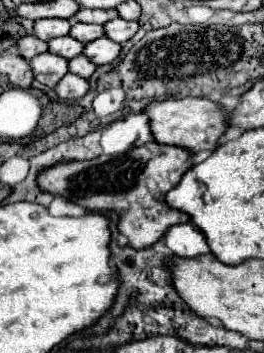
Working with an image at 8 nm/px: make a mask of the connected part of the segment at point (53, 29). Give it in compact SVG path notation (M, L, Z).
M46 18L46 20L36 20L34 22L34 34L48 42L50 38L58 38L58 36L66 36L70 30L70 22L68 20L58 20L58 18Z

